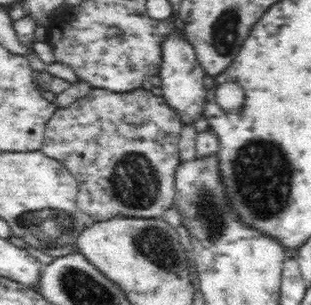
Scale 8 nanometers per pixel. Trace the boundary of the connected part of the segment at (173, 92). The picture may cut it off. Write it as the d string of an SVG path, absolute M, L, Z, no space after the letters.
M169 32L169 36L165 36L165 40L161 42L161 52L162 62L158 75L161 78L160 87L163 90L162 96L165 102L177 111L182 125L197 122L202 117L208 89L203 81L206 72L197 60L196 49L183 36Z

